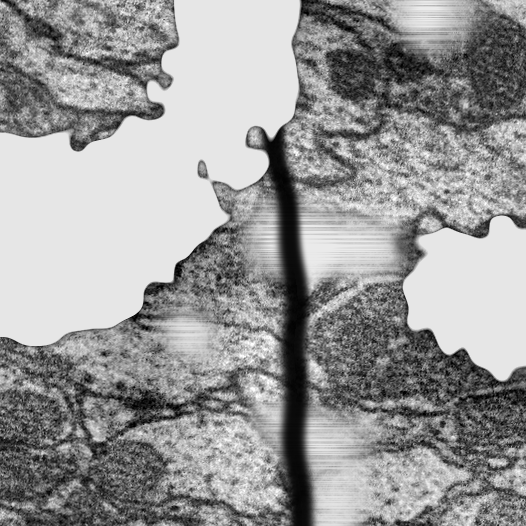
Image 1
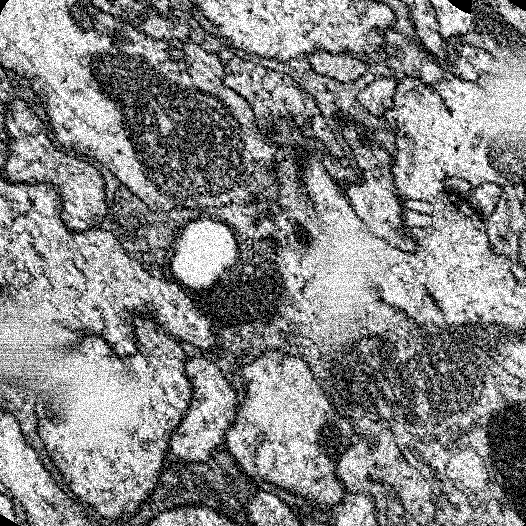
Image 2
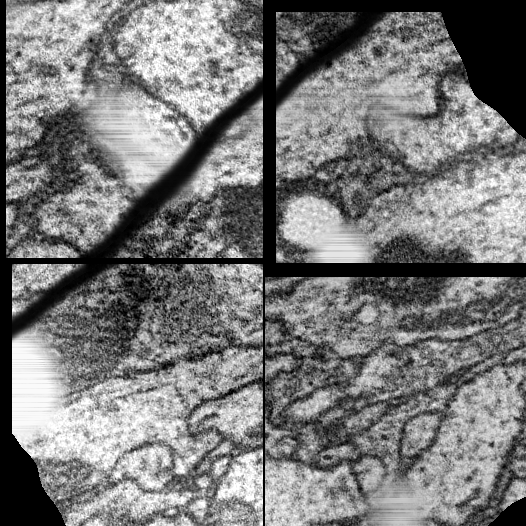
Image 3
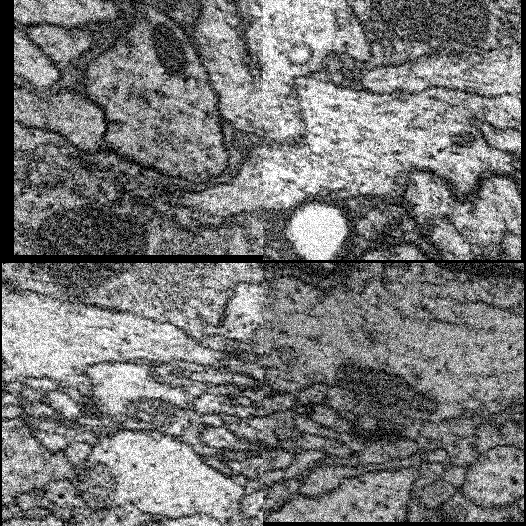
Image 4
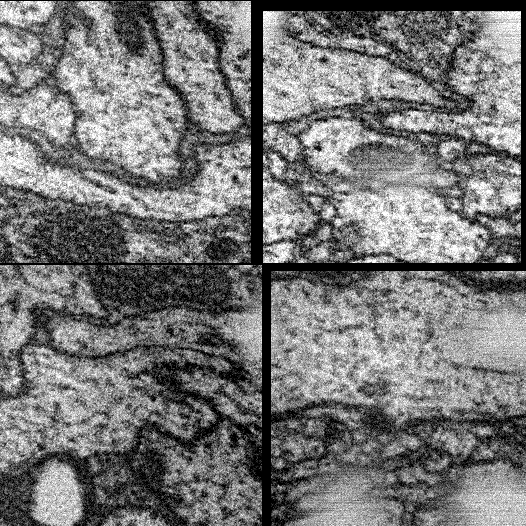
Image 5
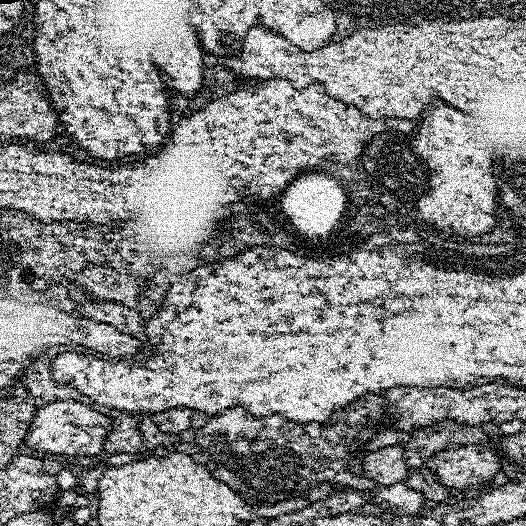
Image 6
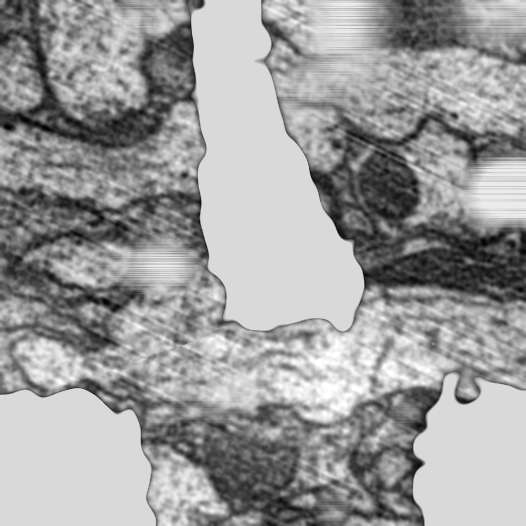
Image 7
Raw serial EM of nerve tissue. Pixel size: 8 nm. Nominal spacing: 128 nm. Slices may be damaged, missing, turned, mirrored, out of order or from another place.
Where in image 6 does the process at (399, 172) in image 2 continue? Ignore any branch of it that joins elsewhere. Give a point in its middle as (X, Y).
(169, 501)

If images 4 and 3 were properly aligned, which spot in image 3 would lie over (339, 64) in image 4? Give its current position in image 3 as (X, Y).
(255, 59)

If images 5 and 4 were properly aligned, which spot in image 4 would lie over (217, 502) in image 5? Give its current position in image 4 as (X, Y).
(477, 235)

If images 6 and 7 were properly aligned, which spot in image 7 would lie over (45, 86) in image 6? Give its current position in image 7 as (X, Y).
(47, 72)

